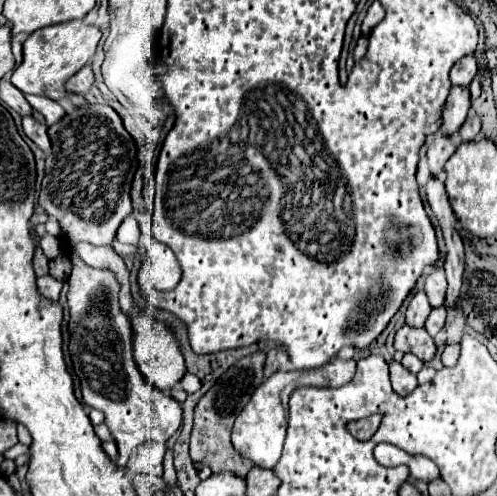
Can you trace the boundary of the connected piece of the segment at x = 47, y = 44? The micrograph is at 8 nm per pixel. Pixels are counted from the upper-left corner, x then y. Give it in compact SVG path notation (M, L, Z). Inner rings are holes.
M68 21L68 23L56 23L48 25L40 31L34 31L28 35L28 39L22 43L22 53L24 59L22 63L14 69L10 81L16 85L22 93L32 93L32 95L44 95L48 99L62 99L66 95L64 83L78 71L82 69L88 61L92 61L92 55L96 51L96 45L100 41L102 33L94 25L86 25L84 21Z

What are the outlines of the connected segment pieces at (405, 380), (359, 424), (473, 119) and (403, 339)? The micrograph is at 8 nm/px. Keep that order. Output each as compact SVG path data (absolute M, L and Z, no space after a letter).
M392 361L388 363L390 365L390 379L392 379L392 389L400 395L408 395L416 385L416 375L412 375L408 369L402 367L402 363L398 361Z
M370 415L370 417L366 417L366 419L350 421L346 427L348 427L348 431L350 431L356 439L366 441L366 439L370 439L370 437L376 433L378 425L380 425L380 415Z
M470 109L470 113L468 113L468 119L466 119L466 123L460 127L460 137L462 137L462 141L474 141L476 137L478 137L478 133L480 133L480 119L478 119L478 115Z
M404 323L398 331L396 331L396 337L394 337L394 347L398 351L404 351L404 353L414 353L418 359L422 359L424 363L428 363L434 353L436 353L436 345L434 345L434 339L428 335L428 331L422 327L422 329L414 329L410 327L408 323Z

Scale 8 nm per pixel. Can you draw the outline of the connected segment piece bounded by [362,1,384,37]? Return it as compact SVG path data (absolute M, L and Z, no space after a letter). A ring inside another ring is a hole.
M374 1L374 3L370 5L364 21L362 21L362 35L368 37L370 31L372 31L382 19L384 19L384 7L380 5L380 1Z

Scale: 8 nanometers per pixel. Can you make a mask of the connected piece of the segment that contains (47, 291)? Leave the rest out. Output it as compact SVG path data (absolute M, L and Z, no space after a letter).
M44 275L44 277L38 277L38 291L48 297L48 299L58 299L60 291L62 291L62 281L54 279L52 275Z

